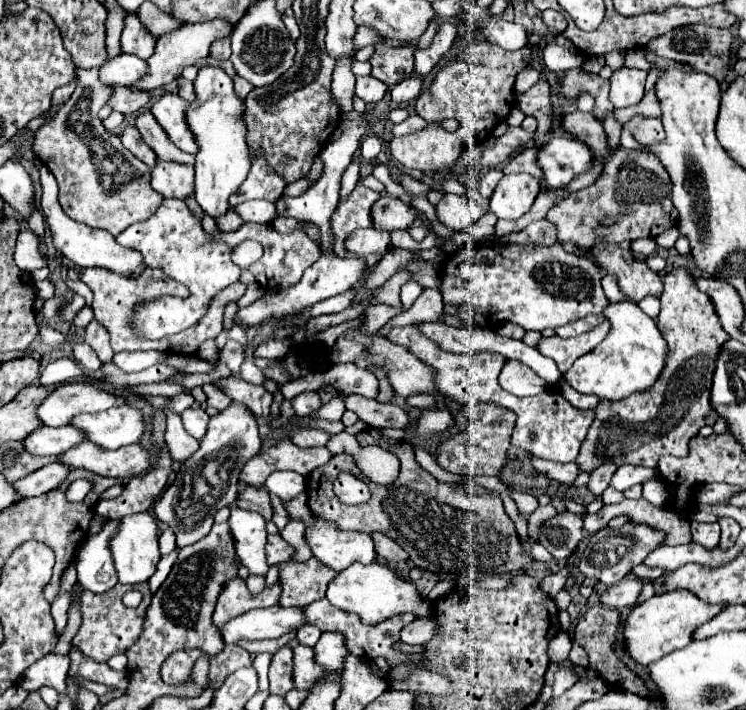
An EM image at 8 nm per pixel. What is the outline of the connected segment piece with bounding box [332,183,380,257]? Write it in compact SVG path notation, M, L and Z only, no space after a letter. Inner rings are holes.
M358 183L356 189L352 191L352 197L348 197L344 203L340 203L336 215L332 215L332 229L336 235L334 247L336 247L338 257L352 257L344 247L344 239L358 227L372 227L368 211L378 197L380 197L380 193L366 189L364 185Z

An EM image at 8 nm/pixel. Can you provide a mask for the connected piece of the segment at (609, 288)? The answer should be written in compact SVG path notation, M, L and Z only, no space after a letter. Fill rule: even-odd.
M606 275L604 279L602 279L602 287L604 287L604 293L606 293L606 297L608 297L610 301L620 301L620 299L624 299L624 295L620 295L618 281L615 276Z

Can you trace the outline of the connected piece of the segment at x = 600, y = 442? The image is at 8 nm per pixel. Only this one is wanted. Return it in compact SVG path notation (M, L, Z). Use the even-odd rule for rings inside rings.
M678 267L672 273L664 277L664 293L660 297L662 309L656 319L656 325L668 343L668 357L664 363L662 373L658 375L656 383L648 391L634 393L622 401L600 401L594 409L594 421L586 433L586 439L582 441L580 453L576 457L576 465L580 473L592 473L596 467L604 463L614 465L642 465L642 467L656 467L658 457L662 455L674 455L674 457L686 457L688 455L688 441L700 431L704 425L714 425L716 411L710 405L710 389L712 389L712 375L716 369L716 359L722 349L722 345L728 341L728 335L724 335L724 329L720 327L720 321L716 319L716 311L712 311L712 303L708 303L708 295L704 295L696 283L692 283L692 275Z

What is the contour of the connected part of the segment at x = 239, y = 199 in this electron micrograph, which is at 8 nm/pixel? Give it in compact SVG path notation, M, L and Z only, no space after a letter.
M256 151L252 155L252 169L246 181L229 198L229 204L235 207L244 201L253 199L280 199L284 189L286 189L286 179L268 165L262 151Z

